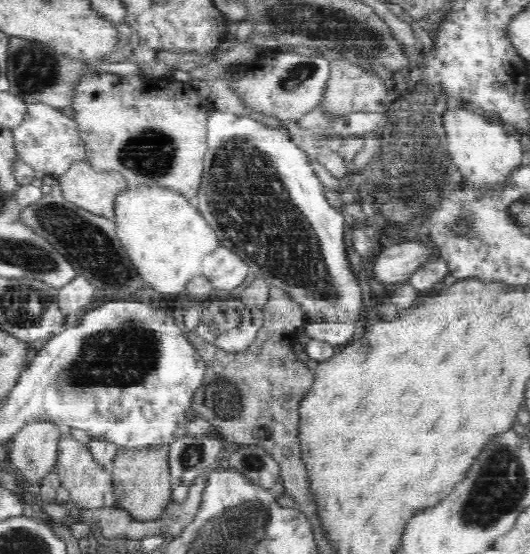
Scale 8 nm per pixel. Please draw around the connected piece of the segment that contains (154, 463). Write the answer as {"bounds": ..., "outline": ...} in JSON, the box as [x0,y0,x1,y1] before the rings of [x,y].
{"bounds":[109,445,172,524],"outline":[[[167,445],[154,452],[118,452],[111,463],[109,476],[114,494],[112,508],[126,512],[139,524],[154,524],[170,506],[172,499],[171,477],[168,471]]]}

